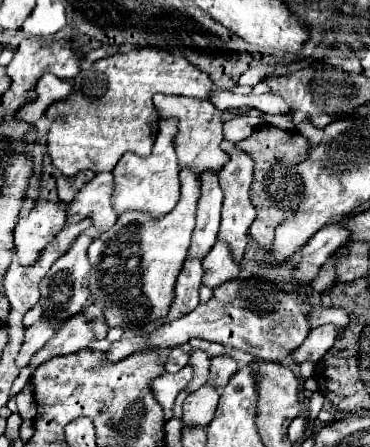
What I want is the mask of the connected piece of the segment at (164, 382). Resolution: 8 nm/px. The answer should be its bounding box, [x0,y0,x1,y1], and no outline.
[150,366,192,420]

